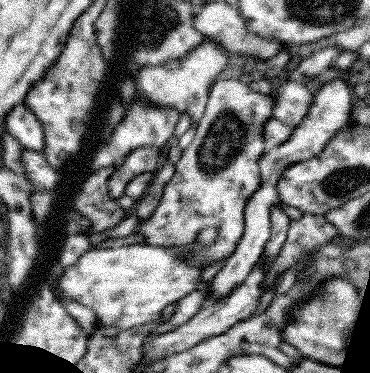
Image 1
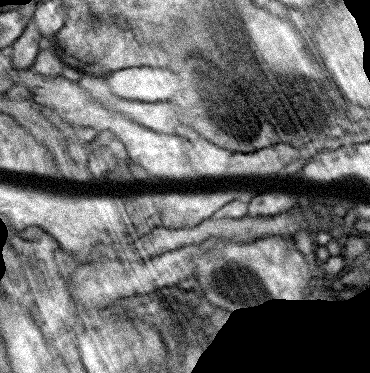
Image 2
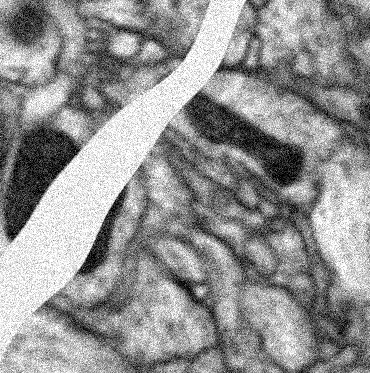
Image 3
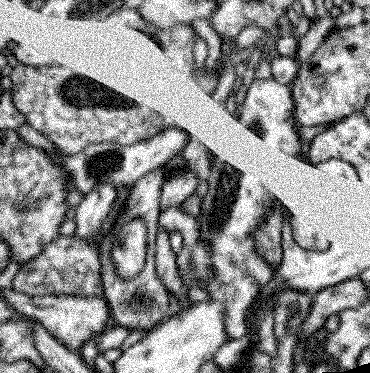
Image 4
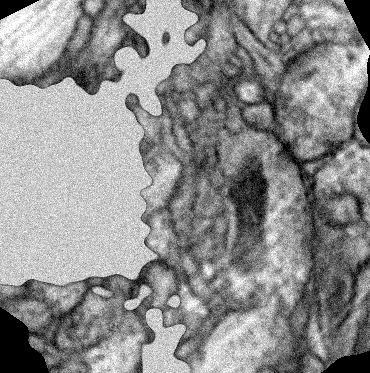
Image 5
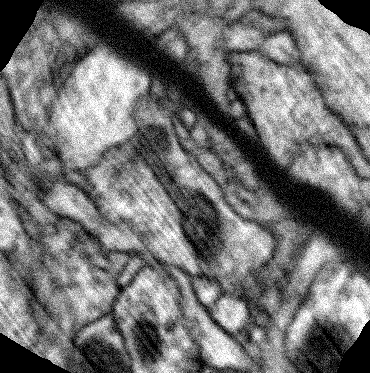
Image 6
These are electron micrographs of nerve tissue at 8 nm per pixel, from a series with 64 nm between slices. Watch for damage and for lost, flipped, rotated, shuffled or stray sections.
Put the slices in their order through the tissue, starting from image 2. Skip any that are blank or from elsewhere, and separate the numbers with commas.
2, 1, 6, 3, 5, 4

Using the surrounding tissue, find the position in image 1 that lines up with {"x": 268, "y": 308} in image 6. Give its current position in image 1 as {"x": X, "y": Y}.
{"x": 280, "y": 65}

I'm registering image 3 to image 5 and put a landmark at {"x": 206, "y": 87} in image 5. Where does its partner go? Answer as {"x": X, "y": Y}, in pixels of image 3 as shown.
{"x": 91, "y": 73}

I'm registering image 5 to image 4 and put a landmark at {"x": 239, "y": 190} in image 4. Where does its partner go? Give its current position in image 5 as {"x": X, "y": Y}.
{"x": 262, "y": 206}

